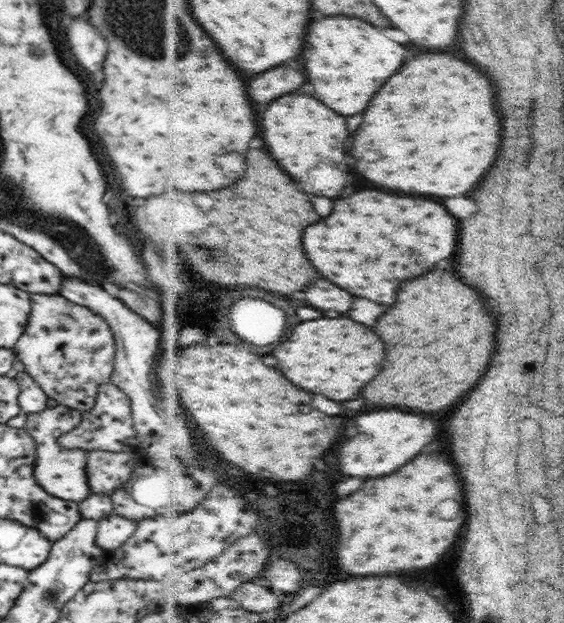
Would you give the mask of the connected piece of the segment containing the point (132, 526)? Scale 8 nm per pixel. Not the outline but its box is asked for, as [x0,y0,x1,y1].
[96,514,137,551]

